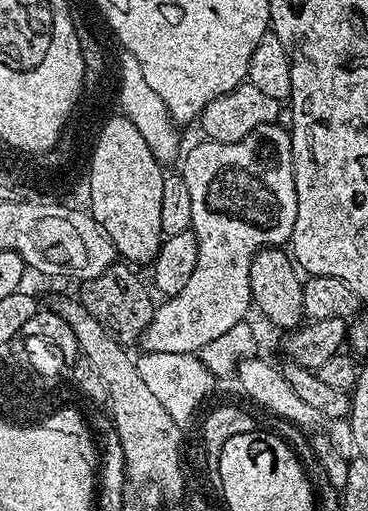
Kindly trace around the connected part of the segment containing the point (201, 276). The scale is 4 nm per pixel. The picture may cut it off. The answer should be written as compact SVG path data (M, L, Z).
M272 123L262 125L255 129L246 137L237 143L217 143L206 139L200 140L200 145L195 145L191 150L186 150L185 156L181 161L181 172L185 179L185 184L189 187L189 195L193 195L193 223L191 232L197 239L199 254L197 255L197 267L193 267L193 275L189 275L189 283L177 295L166 298L156 308L155 314L152 315L152 321L142 333L141 345L143 345L144 354L150 355L153 352L181 352L198 354L207 343L213 339L220 338L225 332L229 331L234 324L242 322L247 317L247 308L252 308L251 288L249 287L249 267L253 259L263 249L272 247L283 247L288 244L293 235L293 223L297 223L297 191L295 190L295 180L293 179L293 159L291 158L291 134L286 128L282 129L282 124Z

